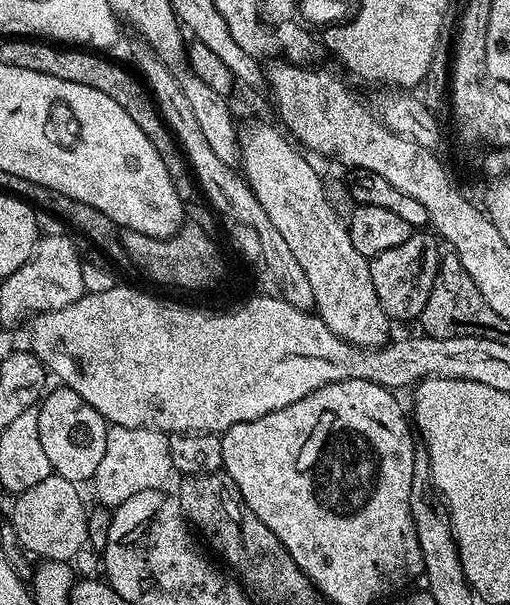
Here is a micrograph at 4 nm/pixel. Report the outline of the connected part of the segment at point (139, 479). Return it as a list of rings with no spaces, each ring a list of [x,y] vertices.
[[[111,426],[94,478],[97,499],[104,505],[115,507],[126,503],[130,495],[138,495],[138,491],[163,490],[168,476],[174,473],[168,438],[169,434],[158,429]]]

